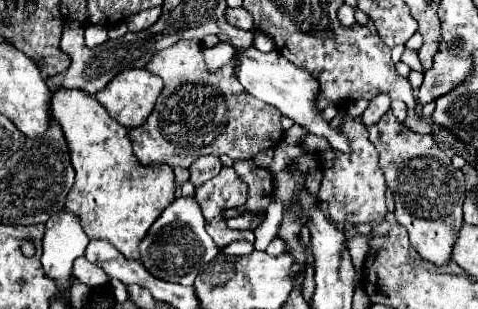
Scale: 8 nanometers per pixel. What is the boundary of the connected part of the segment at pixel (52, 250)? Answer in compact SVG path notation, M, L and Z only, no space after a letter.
M59 211L51 215L43 237L41 265L45 269L45 275L57 281L59 289L69 287L73 261L85 255L87 245L89 239L79 227L79 219L75 219L73 213Z

